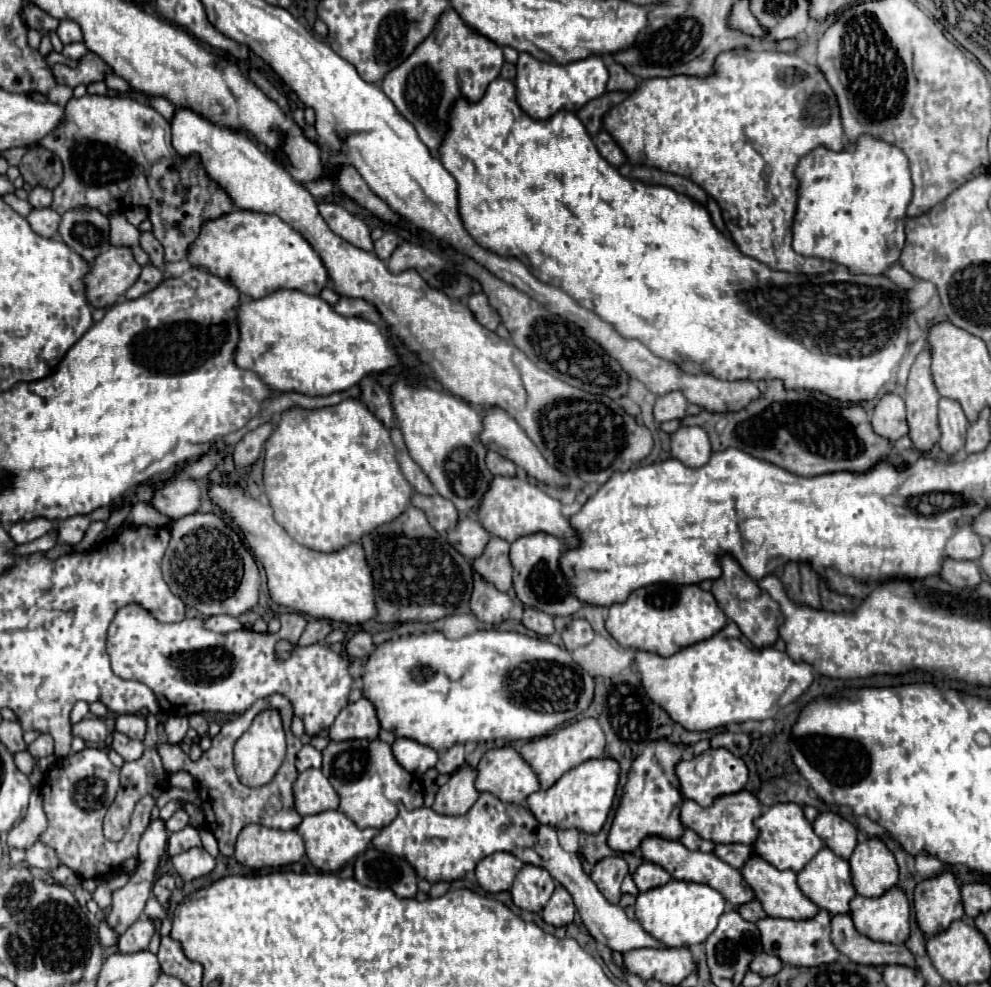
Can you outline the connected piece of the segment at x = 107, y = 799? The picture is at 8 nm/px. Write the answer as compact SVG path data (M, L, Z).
M85 748L83 752L71 754L57 760L53 768L47 770L41 784L41 794L45 800L45 812L49 816L49 828L41 836L41 842L55 848L59 860L69 866L79 878L101 878L115 872L127 858L137 856L137 844L151 822L151 810L155 800L145 796L137 802L131 824L119 842L111 842L103 836L103 816L109 804L115 800L119 786L119 768L111 764L109 756L101 748Z

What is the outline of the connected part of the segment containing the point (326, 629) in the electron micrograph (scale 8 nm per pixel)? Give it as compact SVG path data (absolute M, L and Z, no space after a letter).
M309 620L305 632L303 632L303 638L299 642L303 642L303 646L307 644L315 644L315 642L323 642L325 636L331 632L333 628L325 622L325 620Z

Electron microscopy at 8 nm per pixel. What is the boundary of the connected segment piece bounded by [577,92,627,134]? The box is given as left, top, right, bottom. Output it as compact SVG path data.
M605 92L603 96L593 98L591 102L587 102L587 104L577 112L577 116L581 118L581 122L587 126L587 130L589 130L591 134L597 134L597 130L601 128L603 114L605 114L611 106L617 106L619 102L623 102L623 98L627 98L625 92Z

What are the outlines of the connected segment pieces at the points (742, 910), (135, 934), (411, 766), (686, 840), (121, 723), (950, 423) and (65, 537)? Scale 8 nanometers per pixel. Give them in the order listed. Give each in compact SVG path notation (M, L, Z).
M755 898L751 902L745 902L745 904L737 906L737 912L741 914L741 918L747 918L749 922L757 922L759 918L765 918L765 912Z
M141 916L137 922L133 922L125 934L121 934L119 938L119 952L139 952L139 950L145 950L151 942L151 936L153 936L155 928L153 928L153 922L151 918L147 916Z
M397 738L393 742L395 758L399 758L399 764L405 770L411 770L411 774L425 774L429 768L437 764L437 752L425 744L419 744L411 738Z
M685 830L685 832L683 832L681 844L687 846L689 850L701 850L701 852L713 852L713 848L715 848L713 842L707 842L707 840L699 838L693 830Z
M123 714L117 718L117 728L119 728L119 732L127 734L133 740L143 740L145 730L147 730L147 722L139 714Z
M941 398L939 400L939 430L941 430L941 440L939 448L947 454L957 454L963 450L963 434L967 432L967 418L959 402L951 398Z
M105 506L105 508L99 508L99 510L91 512L91 514L73 516L73 518L69 518L69 520L61 522L61 526L57 528L57 532L59 532L59 538L57 538L57 540L59 540L61 544L69 544L69 546L79 544L79 542L83 540L85 532L87 532L89 524L95 522L95 520L107 520L107 518L111 516L111 512L113 512L111 506Z

